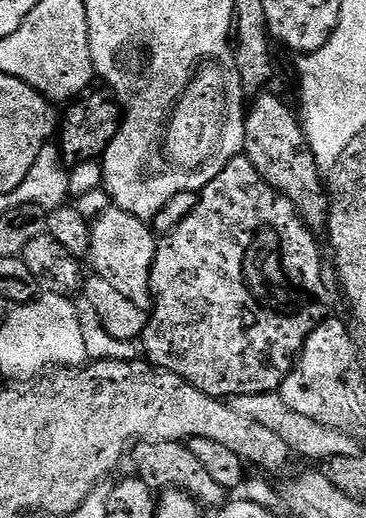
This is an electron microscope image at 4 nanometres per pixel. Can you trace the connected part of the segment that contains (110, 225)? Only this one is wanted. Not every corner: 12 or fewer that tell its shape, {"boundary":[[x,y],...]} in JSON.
{"boundary":[[108,207],[91,225],[94,276],[150,310],[156,234]]}

